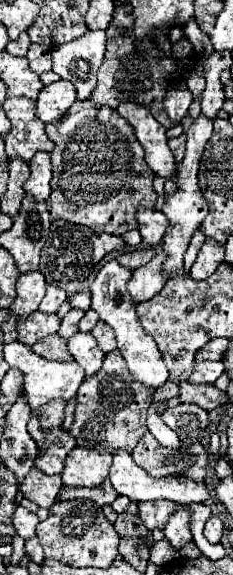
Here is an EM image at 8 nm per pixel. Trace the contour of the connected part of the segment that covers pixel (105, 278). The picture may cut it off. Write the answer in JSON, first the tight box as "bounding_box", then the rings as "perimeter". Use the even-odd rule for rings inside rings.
{"bounding_box":[91,259,169,387],"perimeter":[[[115,259],[107,261],[101,271],[97,273],[95,281],[91,283],[91,299],[93,299],[93,305],[91,309],[99,313],[99,319],[105,321],[113,331],[115,331],[115,339],[117,339],[117,349],[121,351],[127,367],[129,367],[129,373],[135,377],[135,381],[141,381],[143,385],[149,385],[149,387],[163,387],[167,377],[169,377],[169,371],[165,369],[165,363],[161,359],[161,353],[157,349],[157,343],[153,341],[151,335],[147,335],[137,319],[137,313],[135,313],[135,307],[137,303],[131,301],[127,289],[125,289],[125,283],[127,279],[131,277],[131,271],[121,267]]]}

